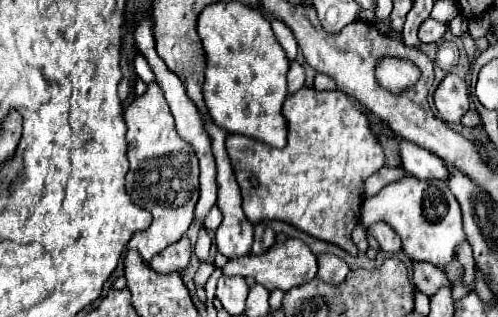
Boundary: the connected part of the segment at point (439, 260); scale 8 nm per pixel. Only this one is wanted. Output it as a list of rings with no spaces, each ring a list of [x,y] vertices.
[[[408,176],[400,182],[388,184],[376,196],[364,200],[364,214],[360,222],[370,226],[374,222],[388,222],[402,240],[402,250],[412,262],[430,262],[438,268],[446,268],[456,262],[456,246],[466,240],[462,228],[462,214],[456,198],[442,180],[416,180]]]

